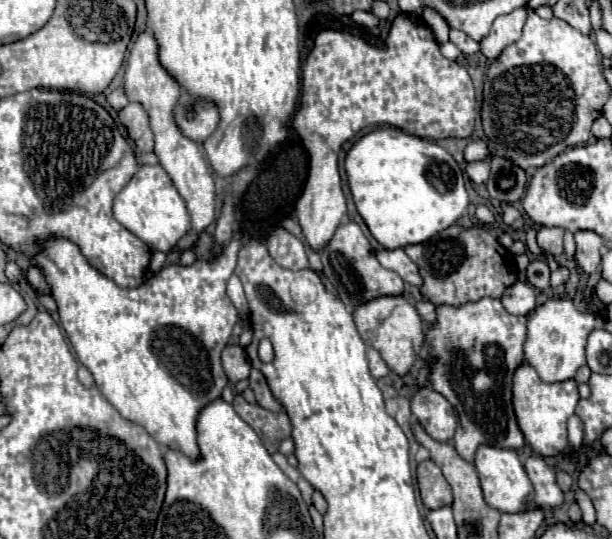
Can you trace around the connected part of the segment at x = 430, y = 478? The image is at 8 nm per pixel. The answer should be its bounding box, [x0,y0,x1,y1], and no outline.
[416,461,452,509]

